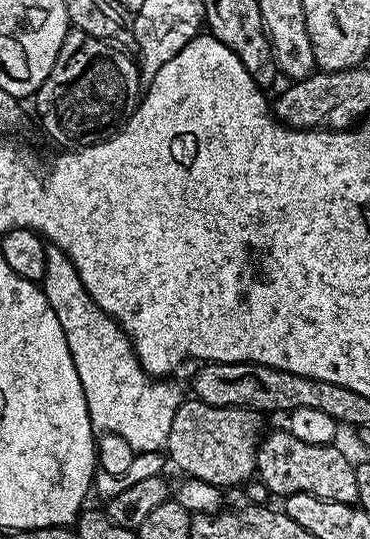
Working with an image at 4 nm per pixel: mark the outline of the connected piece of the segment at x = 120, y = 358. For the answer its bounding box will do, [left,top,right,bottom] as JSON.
[42,246,182,454]

